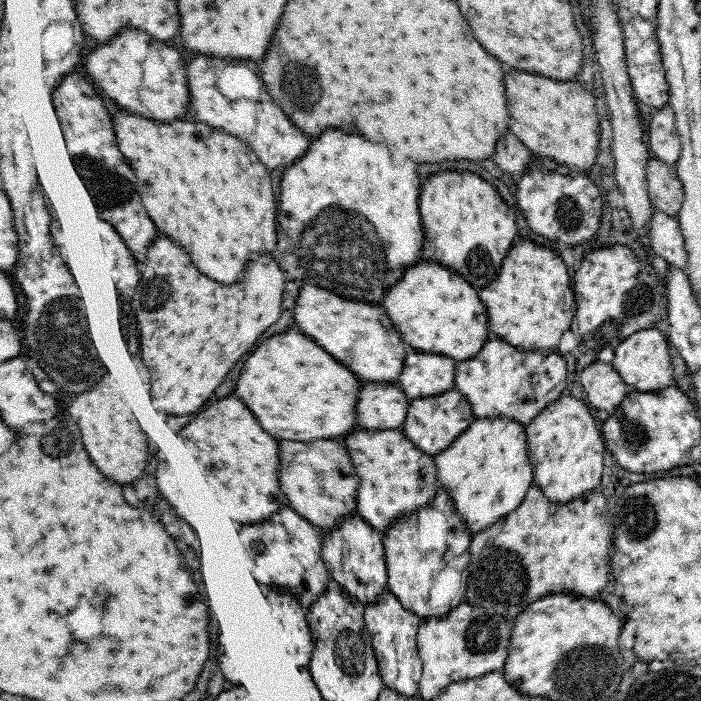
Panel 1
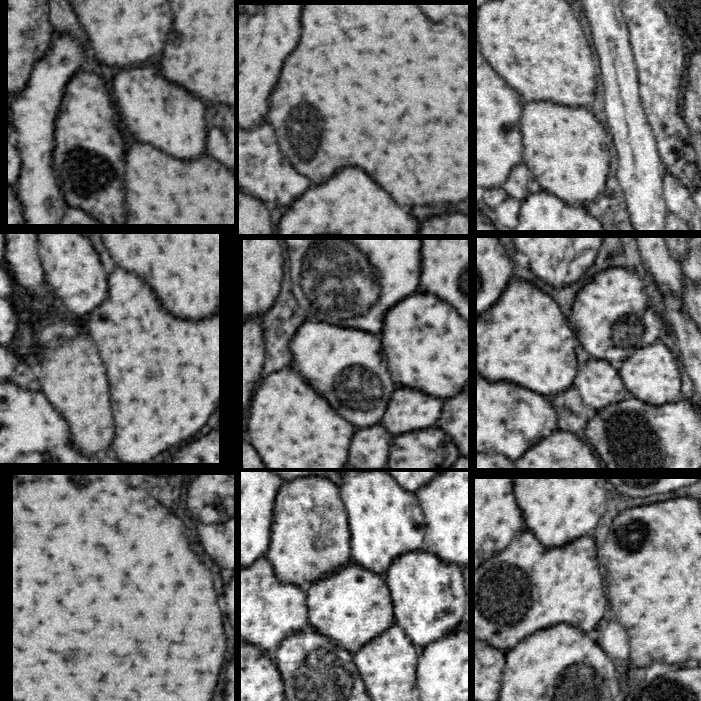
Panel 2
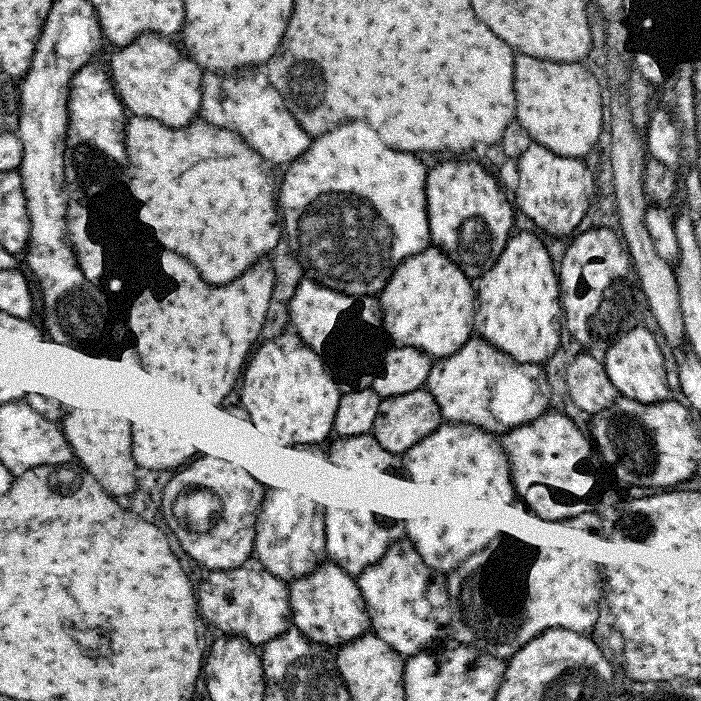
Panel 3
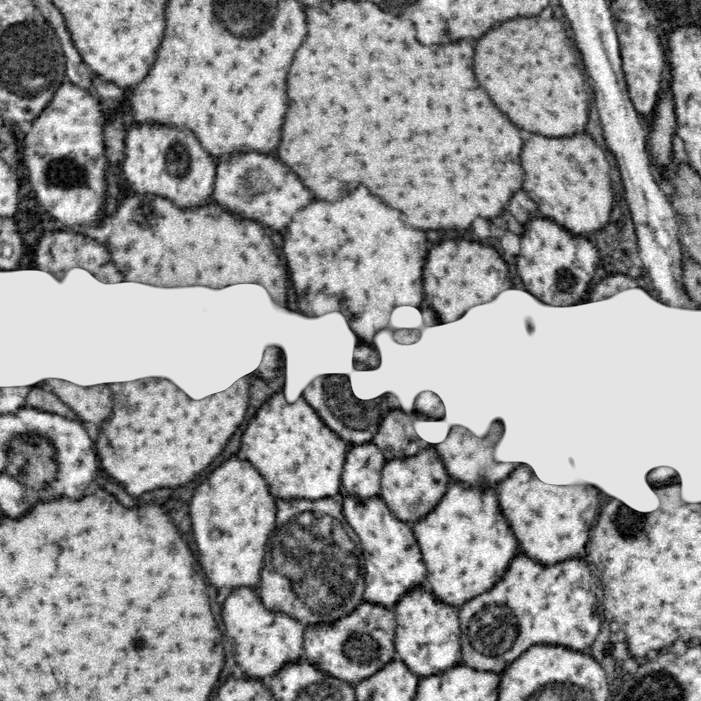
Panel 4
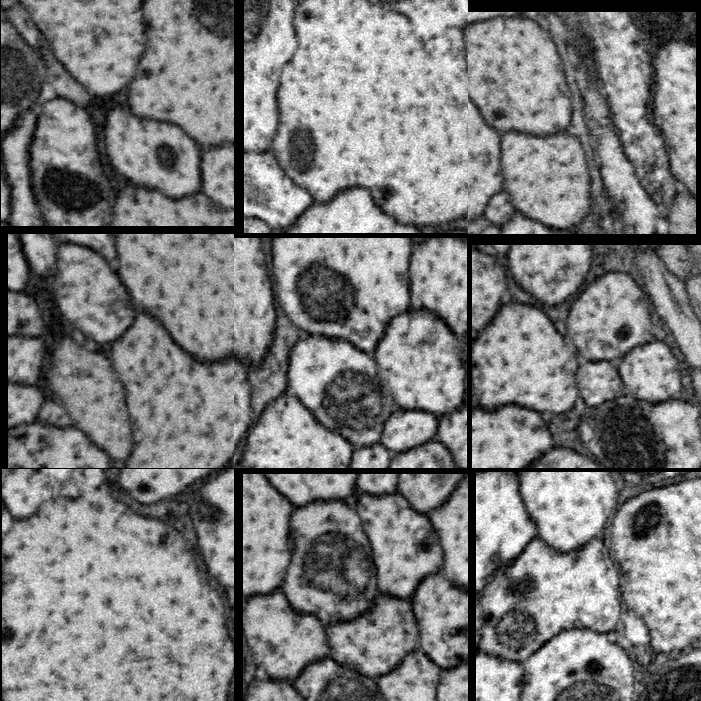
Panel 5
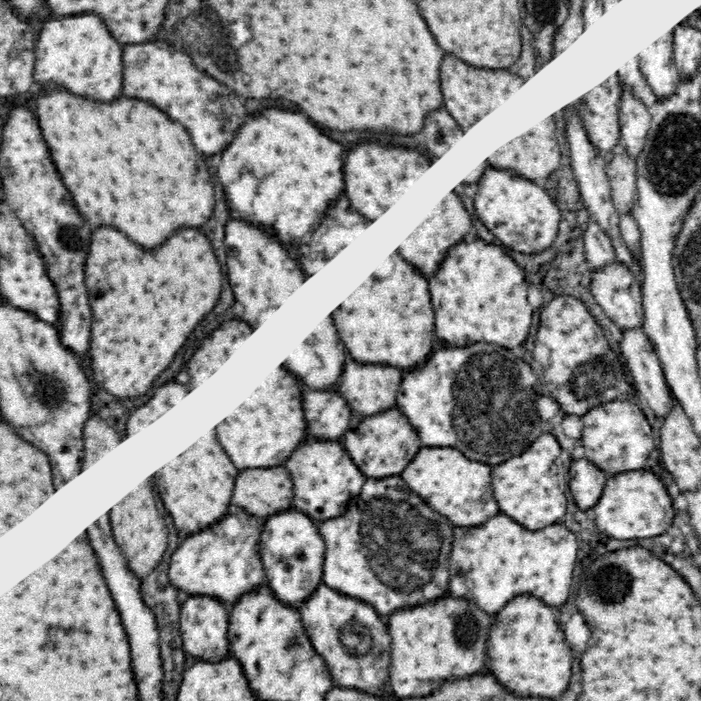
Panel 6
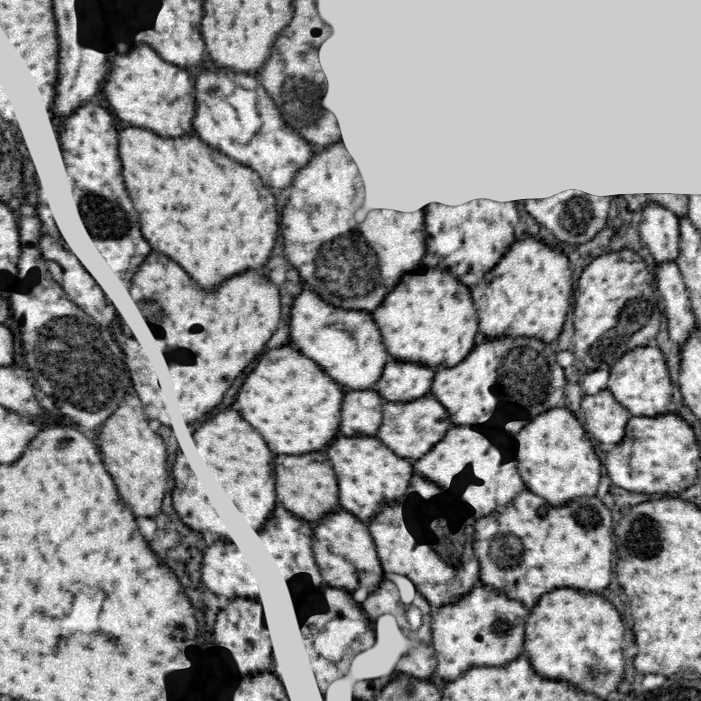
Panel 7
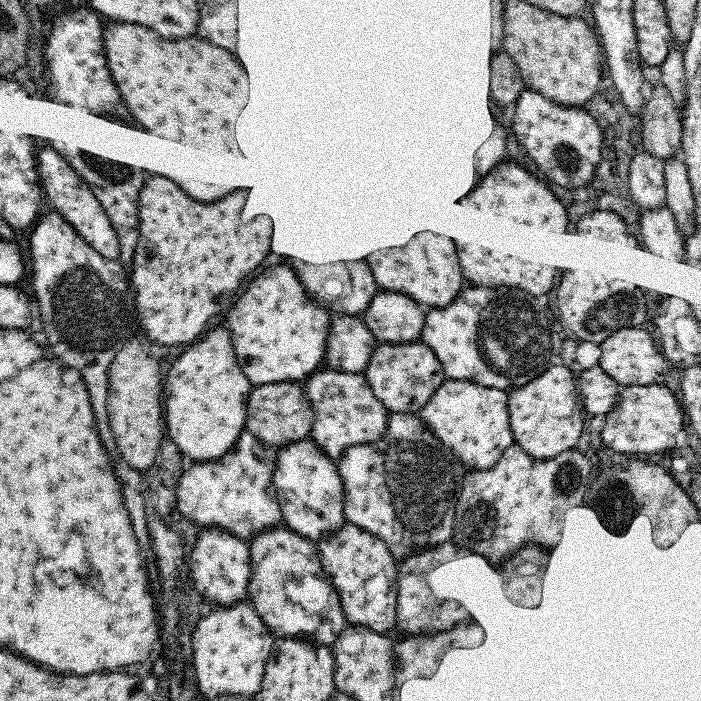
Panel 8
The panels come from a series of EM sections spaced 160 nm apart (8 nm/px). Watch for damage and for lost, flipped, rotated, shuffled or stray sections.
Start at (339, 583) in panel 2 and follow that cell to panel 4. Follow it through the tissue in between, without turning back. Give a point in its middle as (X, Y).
(356, 648)

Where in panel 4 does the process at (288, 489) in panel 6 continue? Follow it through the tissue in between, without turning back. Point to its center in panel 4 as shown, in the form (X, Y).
(311, 571)

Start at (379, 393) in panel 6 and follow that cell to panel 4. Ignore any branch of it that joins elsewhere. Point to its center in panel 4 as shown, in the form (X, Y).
(400, 435)

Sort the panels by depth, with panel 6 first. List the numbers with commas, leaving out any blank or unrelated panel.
6, 8, 7, 1, 3, 2, 5, 4

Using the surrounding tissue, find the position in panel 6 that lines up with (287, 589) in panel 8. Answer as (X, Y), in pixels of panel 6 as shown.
(268, 669)

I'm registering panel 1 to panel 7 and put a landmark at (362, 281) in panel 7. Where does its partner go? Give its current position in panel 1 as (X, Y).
(361, 252)

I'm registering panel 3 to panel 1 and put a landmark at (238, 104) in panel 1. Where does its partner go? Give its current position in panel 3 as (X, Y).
(241, 89)

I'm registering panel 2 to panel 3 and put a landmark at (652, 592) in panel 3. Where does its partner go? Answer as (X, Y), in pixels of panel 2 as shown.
(653, 583)

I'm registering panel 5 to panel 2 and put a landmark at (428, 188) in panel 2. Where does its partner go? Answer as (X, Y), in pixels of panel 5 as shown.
(426, 187)

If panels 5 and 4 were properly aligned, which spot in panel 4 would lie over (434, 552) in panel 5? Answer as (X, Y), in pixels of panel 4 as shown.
(413, 545)

